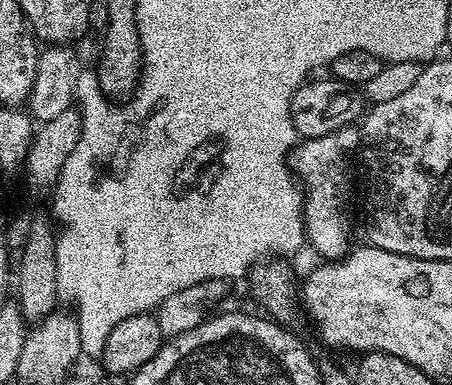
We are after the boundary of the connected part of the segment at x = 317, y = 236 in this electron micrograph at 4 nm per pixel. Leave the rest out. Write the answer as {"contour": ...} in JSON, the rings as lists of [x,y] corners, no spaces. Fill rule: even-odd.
{"contour":[[[356,128],[340,129],[331,135],[322,137],[306,137],[300,143],[293,146],[291,154],[291,168],[299,178],[303,186],[303,204],[305,206],[305,235],[308,244],[313,244],[313,249],[317,253],[322,253],[325,259],[341,259],[350,252],[349,233],[345,230],[345,221],[341,216],[345,209],[341,206],[341,200],[345,197],[345,153],[349,153],[358,148],[359,133]]]}

